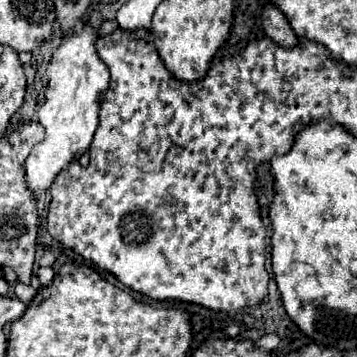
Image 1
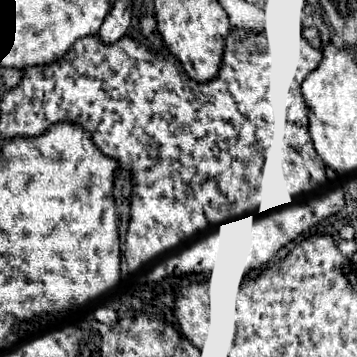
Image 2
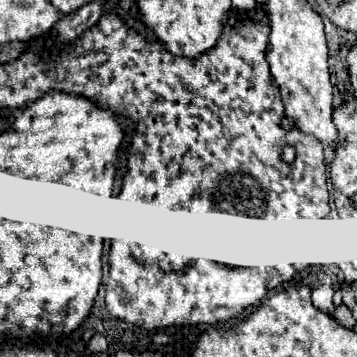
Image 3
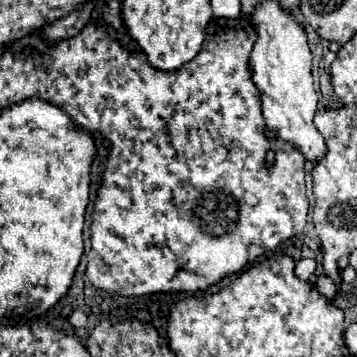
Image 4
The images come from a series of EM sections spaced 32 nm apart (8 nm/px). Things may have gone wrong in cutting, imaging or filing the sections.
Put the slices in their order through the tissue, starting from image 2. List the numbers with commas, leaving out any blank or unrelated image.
2, 1, 4, 3

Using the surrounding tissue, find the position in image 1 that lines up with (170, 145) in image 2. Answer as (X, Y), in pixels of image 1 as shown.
(225, 144)

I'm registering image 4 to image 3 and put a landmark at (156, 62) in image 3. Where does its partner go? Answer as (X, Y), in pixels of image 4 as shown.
(137, 78)

